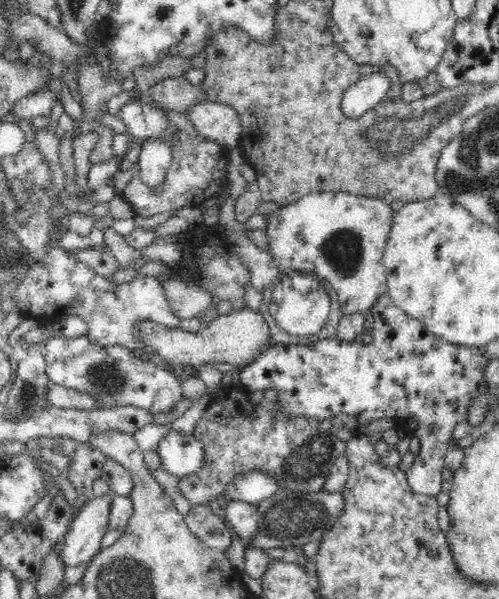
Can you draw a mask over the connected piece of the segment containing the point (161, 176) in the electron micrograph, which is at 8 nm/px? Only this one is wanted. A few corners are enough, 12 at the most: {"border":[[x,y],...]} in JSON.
{"border":[[167,141],[142,142],[139,173],[157,188],[167,180],[174,154]]}

